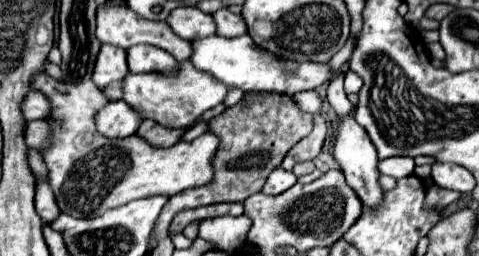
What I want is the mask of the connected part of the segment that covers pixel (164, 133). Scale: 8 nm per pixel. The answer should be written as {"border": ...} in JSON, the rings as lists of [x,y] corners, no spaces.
{"border":[[[142,121],[136,135],[146,139],[152,147],[172,147],[180,137],[184,129],[166,129],[160,127],[156,121]]]}

